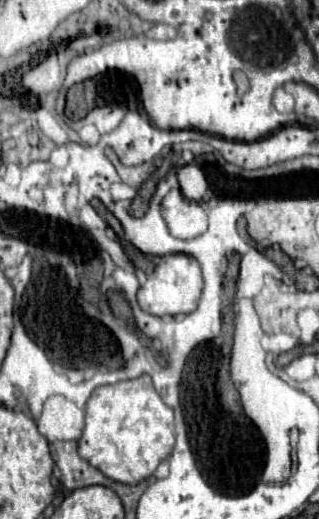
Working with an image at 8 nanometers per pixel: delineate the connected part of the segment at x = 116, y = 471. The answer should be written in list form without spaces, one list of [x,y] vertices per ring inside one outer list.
[[[149,375],[97,387],[85,407],[85,429],[79,439],[79,455],[109,479],[137,485],[153,475],[157,465],[175,445],[175,411],[167,407]]]

